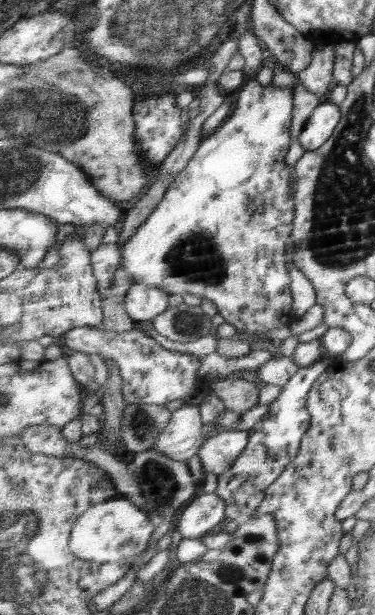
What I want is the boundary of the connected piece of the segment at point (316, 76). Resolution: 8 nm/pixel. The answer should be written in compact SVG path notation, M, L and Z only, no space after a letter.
M318 47L312 65L299 74L302 84L323 100L328 99L331 93L336 69L336 48L338 47Z

